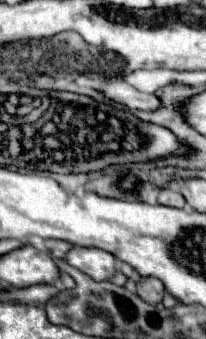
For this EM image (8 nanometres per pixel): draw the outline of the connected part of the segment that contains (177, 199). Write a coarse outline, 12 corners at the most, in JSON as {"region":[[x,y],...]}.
{"region":[[170,187],[158,193],[160,205],[184,207],[184,197]]}

